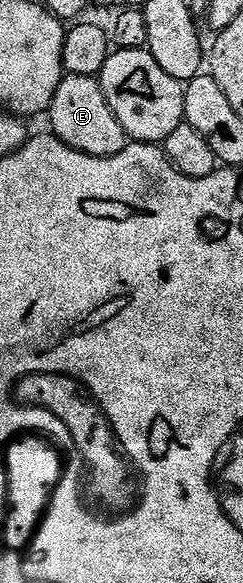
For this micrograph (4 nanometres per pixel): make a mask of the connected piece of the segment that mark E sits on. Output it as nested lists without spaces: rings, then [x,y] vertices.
[[[64,74],[51,102],[49,118],[50,130],[60,141],[93,157],[109,157],[121,153],[121,149],[125,149],[129,142],[121,121],[117,121],[113,109],[109,109],[103,87],[95,77]]]

